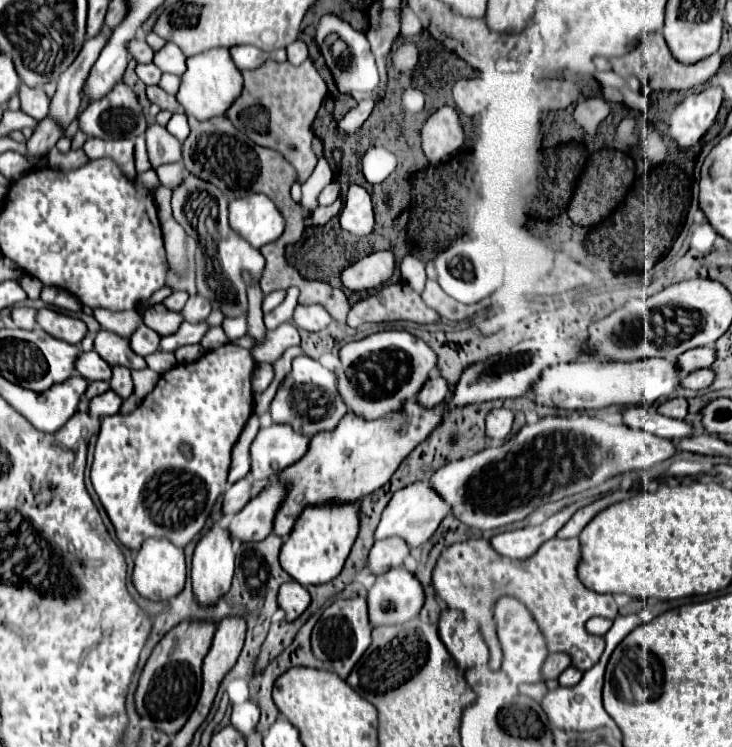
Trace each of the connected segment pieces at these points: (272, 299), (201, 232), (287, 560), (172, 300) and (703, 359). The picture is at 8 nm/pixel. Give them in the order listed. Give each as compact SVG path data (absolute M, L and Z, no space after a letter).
M277 290L277 292L269 294L269 296L265 296L265 302L263 302L263 312L267 314L267 312L271 312L273 308L277 308L277 306L283 302L283 298L285 298L285 292L283 292L283 290Z
M185 170L183 182L173 188L173 216L183 226L183 230L197 240L195 260L199 294L209 298L213 302L213 308L221 310L225 316L239 316L247 308L247 292L241 272L249 270L253 278L259 280L265 266L265 258L229 226L227 206L229 202L217 186L211 186L209 182L193 176L189 170Z
M357 502L353 506L313 506L305 510L295 522L293 532L285 540L285 546L281 546L281 568L297 580L301 586L311 584L325 584L331 582L335 576L339 576L351 546L357 538L359 530L359 518L357 518Z
M177 290L177 292L173 292L163 304L165 304L169 310L181 312L181 310L183 310L183 302L187 302L187 298L189 298L189 294L185 294L183 290Z
M695 348L695 350L681 354L677 358L679 360L677 364L679 364L679 370L683 370L683 374L689 374L697 368L709 368L713 364L713 358L715 358L713 348Z

